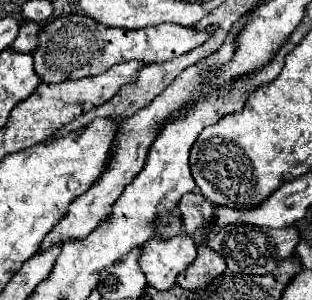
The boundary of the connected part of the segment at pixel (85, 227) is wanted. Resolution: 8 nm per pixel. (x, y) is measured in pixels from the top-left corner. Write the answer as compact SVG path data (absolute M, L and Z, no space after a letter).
M244 16L240 22L234 24L234 28L230 30L226 42L222 44L222 48L220 48L218 52L214 52L214 54L210 54L208 58L200 60L198 64L186 68L186 70L184 70L184 72L182 72L182 74L180 74L156 100L152 100L148 106L144 106L144 110L138 110L134 116L130 116L128 120L122 122L120 134L116 136L114 146L112 146L112 162L110 162L108 170L104 172L104 176L100 176L100 182L92 184L92 188L90 188L88 192L84 192L80 198L76 198L76 200L70 204L66 216L52 228L52 234L48 234L48 238L44 238L40 250L50 250L54 244L64 244L64 242L68 242L68 240L86 238L92 230L96 230L96 226L98 226L104 218L108 218L108 214L112 214L110 210L112 210L112 204L116 202L116 198L120 198L120 194L124 192L124 188L126 188L126 186L132 182L132 178L136 178L136 174L144 168L146 154L148 154L148 150L150 150L154 138L158 136L160 124L162 124L172 112L176 112L180 106L184 106L184 102L188 102L188 100L194 96L196 88L200 86L200 76L202 76L204 72L218 70L222 64L226 64L226 62L232 60L232 56L234 56L234 40L236 40L238 32L242 30L244 22L246 22L246 16Z

